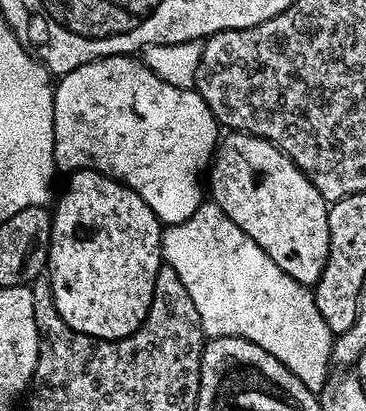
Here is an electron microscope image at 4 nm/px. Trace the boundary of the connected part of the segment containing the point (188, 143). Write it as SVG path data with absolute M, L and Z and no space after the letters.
M119 55L117 57L97 57L94 61L84 63L76 67L76 71L68 71L57 78L54 86L54 168L55 170L73 171L76 169L94 169L97 173L103 173L113 181L127 185L152 211L158 216L163 226L175 225L188 219L204 203L204 177L203 174L210 168L210 163L215 149L220 140L220 126L212 115L210 108L204 103L204 99L194 89L181 89L172 87L172 83L164 83L160 75L156 75L143 61L134 55Z

